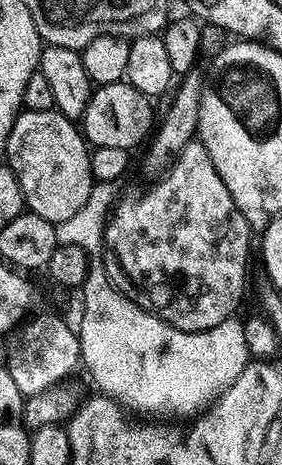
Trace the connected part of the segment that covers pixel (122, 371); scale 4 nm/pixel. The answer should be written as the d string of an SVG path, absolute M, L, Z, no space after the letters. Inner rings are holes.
M101 263L90 264L79 295L85 308L79 330L84 368L89 368L94 383L101 388L98 390L120 401L126 410L142 409L145 415L196 414L231 388L249 366L244 324L237 322L236 316L207 331L179 331L126 297L109 280Z

